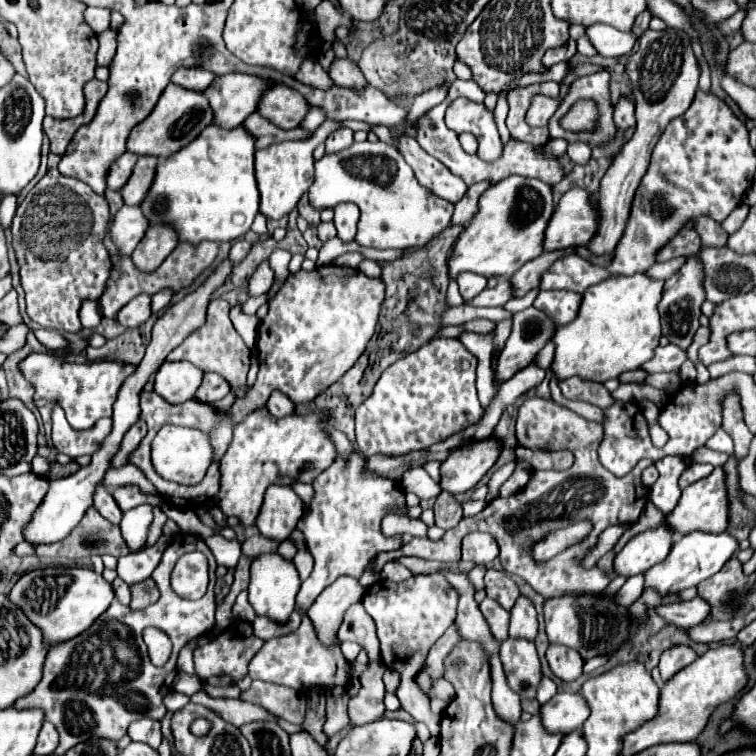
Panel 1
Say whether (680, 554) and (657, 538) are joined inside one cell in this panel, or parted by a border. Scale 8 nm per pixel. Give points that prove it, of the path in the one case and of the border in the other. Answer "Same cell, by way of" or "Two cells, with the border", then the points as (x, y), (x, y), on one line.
Two cells, with the border (644, 573), (670, 555), (670, 550), (678, 536)

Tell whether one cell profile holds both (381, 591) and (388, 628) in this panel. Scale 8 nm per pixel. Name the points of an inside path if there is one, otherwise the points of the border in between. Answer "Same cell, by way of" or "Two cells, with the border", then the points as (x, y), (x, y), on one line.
Same cell, by way of (384, 615)

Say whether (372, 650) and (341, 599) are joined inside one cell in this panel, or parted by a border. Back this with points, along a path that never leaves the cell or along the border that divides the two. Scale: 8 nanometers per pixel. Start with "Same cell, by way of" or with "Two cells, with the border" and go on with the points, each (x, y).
Two cells, with the border (338, 640), (337, 633), (346, 610), (355, 602), (361, 600)

